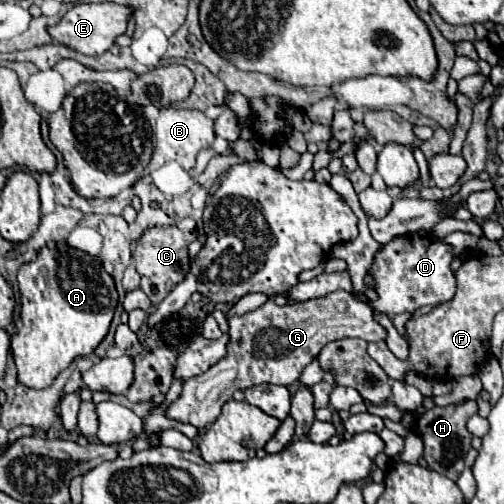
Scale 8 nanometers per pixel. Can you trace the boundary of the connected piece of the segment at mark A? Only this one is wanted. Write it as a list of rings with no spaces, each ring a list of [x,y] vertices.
[[[68,245],[44,247],[38,257],[18,269],[22,303],[22,327],[12,337],[12,357],[18,367],[18,381],[44,389],[76,357],[90,355],[106,337],[118,293],[114,279],[104,271],[102,261]]]

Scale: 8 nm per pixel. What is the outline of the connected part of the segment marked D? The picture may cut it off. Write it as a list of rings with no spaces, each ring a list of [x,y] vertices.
[[[430,231],[414,233],[408,237],[394,237],[390,243],[384,245],[382,251],[376,253],[374,265],[370,269],[376,279],[374,289],[378,293],[378,301],[370,305],[380,313],[398,315],[406,311],[412,313],[424,305],[438,305],[450,301],[456,293],[456,277],[450,271],[450,263],[450,247],[442,239],[436,239]]]

